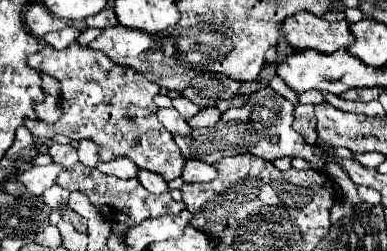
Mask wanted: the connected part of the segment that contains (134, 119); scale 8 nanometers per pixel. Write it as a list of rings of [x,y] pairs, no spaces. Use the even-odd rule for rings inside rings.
[[[77,42],[67,50],[45,46],[37,54],[29,56],[27,64],[39,72],[49,72],[61,82],[61,120],[45,124],[43,120],[25,118],[25,126],[37,140],[51,140],[57,134],[73,140],[93,140],[99,148],[99,162],[111,162],[111,158],[125,156],[139,168],[161,174],[167,182],[183,174],[187,158],[175,144],[173,134],[157,120],[159,108],[153,98],[159,94],[159,86],[155,82],[149,82],[129,66],[111,62],[111,58],[105,58],[99,50],[81,48]]]

